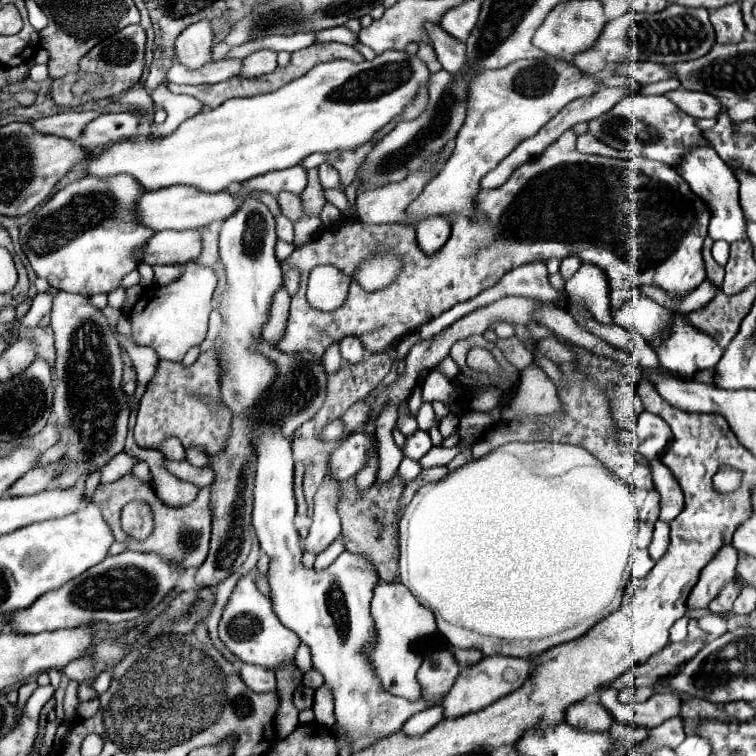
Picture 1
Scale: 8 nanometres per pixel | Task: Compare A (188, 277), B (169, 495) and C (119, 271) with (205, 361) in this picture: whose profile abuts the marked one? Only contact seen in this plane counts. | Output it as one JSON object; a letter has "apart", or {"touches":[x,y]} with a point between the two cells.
{"A":{"touches":[170,360]},"B":{"touches":[143,447]},"C":"apart"}

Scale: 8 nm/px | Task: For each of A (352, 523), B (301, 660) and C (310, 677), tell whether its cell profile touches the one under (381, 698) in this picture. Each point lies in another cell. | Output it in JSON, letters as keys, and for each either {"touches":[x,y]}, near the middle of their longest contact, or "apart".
{"A":{"touches":[366,559]},"B":{"touches":[310,653]},"C":{"touches":[320,674]}}

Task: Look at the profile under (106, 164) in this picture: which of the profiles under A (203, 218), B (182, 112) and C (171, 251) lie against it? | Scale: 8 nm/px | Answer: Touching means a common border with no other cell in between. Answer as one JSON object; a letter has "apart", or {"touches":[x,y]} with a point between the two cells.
{"A":{"touches":[187,186]},"B":{"touches":[179,125]},"C":"apart"}

